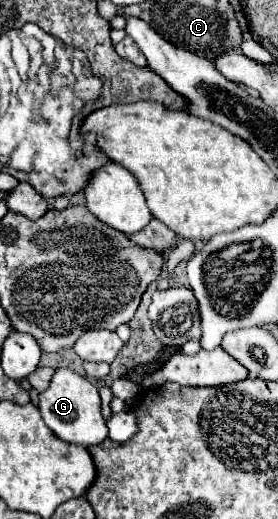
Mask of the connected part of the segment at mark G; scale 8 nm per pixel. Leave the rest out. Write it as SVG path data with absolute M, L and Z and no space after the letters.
M57 369L51 377L49 387L39 395L39 411L47 427L63 441L77 443L83 447L99 445L103 439L107 439L107 425L101 417L101 397L93 383L89 383L85 377L77 375L71 369Z

